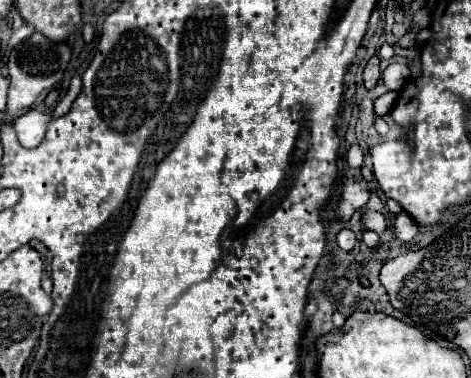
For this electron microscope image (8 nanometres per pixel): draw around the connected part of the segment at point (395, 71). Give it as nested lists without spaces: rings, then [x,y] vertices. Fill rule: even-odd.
[[[390,63],[384,73],[382,73],[382,81],[384,85],[390,89],[390,91],[400,91],[404,85],[402,85],[402,79],[408,79],[410,77],[410,71],[406,65],[398,65],[398,63]]]

